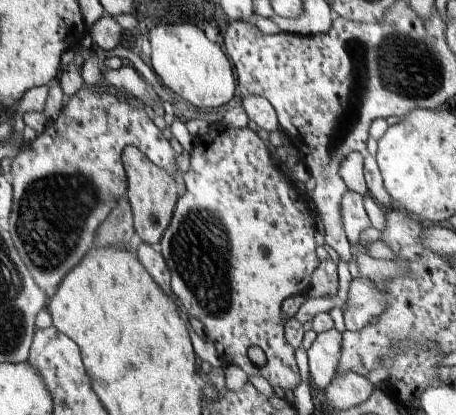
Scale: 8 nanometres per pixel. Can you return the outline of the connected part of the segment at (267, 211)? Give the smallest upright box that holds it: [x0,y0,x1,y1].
[160,122,318,390]

